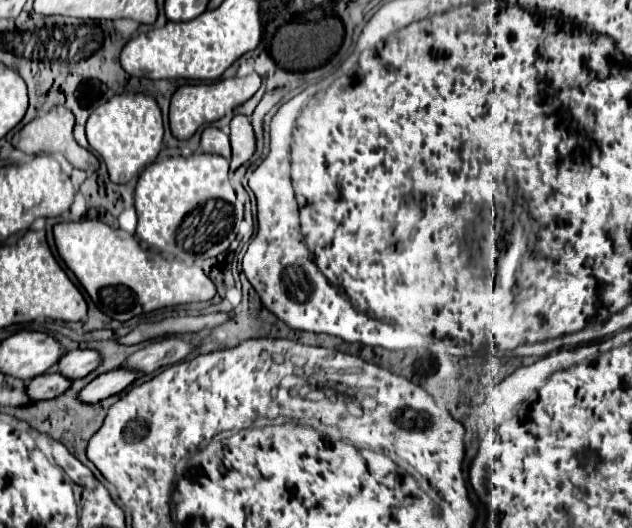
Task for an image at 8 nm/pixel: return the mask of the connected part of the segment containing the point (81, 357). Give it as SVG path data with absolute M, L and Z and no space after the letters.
M72 350L64 352L60 360L52 366L52 372L62 374L64 378L84 378L100 364L100 356L94 350Z

